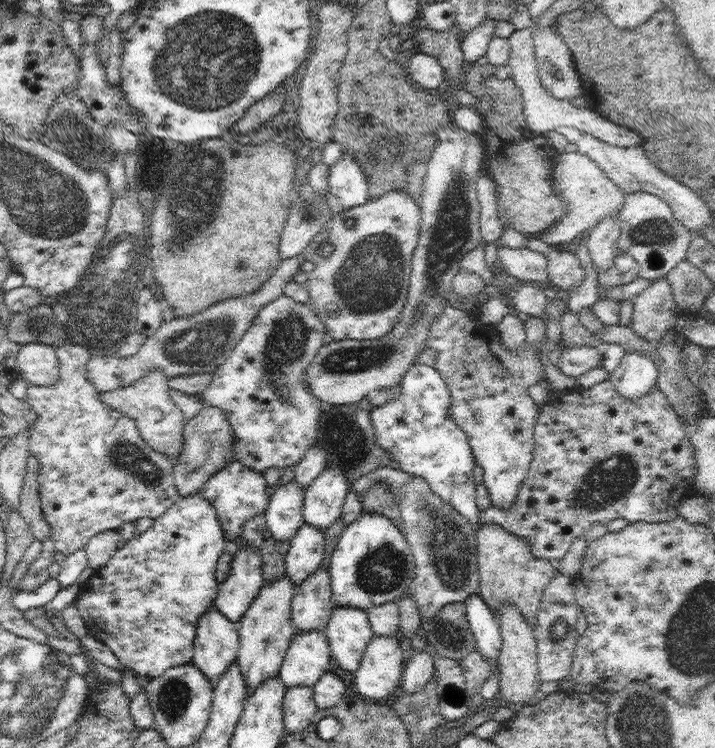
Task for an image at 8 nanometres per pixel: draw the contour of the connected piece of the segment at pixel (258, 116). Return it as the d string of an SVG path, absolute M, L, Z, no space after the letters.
M278 85L245 112L245 115L236 123L236 130L242 132L242 134L248 134L256 126L260 126L262 122L276 116L280 112L282 104L284 104L284 96L286 96L284 86Z

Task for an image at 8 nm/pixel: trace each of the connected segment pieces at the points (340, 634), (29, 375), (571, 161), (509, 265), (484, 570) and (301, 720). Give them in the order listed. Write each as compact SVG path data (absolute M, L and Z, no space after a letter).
M336 605L322 631L328 638L332 660L354 675L375 635L368 613L354 606Z
M40 342L21 345L14 370L17 378L23 379L28 384L38 386L55 384L60 372L56 346Z
M575 150L557 154L556 157L557 166L554 168L554 176L552 176L552 187L558 189L560 199L566 201L566 214L554 226L540 230L540 232L530 235L529 238L542 239L548 245L564 247L572 239L585 236L598 224L598 220L619 212L624 204L625 194L586 153Z
M502 246L498 249L498 257L502 261L501 272L504 275L515 276L523 284L539 284L543 287L551 285L546 254L526 246L516 249Z
M483 523L476 530L476 538L480 596L495 613L504 603L514 603L526 622L534 626L546 585L558 571L548 559L534 557L532 547L524 537L504 530L499 524Z
M298 685L286 689L283 698L284 732L302 732L314 718L317 706L314 702L314 689Z

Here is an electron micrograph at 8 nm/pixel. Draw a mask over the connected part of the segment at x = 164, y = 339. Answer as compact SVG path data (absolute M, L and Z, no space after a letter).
M299 256L282 259L276 272L258 291L240 297L230 297L217 302L208 309L180 319L162 321L156 332L146 337L138 352L128 357L97 356L92 354L85 364L86 379L98 393L126 387L145 376L154 368L165 371L166 376L175 378L188 374L214 372L227 360L230 353L252 324L258 311L283 294L286 283L300 272L302 260Z

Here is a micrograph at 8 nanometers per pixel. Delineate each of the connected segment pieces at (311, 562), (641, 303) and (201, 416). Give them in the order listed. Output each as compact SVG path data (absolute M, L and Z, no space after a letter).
M304 521L291 539L285 558L285 574L290 575L294 586L300 585L306 577L320 567L322 554L326 548L324 534L325 531L320 531L314 525Z
M660 277L631 299L633 302L633 313L630 326L640 337L657 342L668 329L675 328L677 317L679 316L679 308L672 294L673 290L670 281L668 281L667 277Z
M208 402L203 404L200 413L186 422L182 432L180 455L173 460L174 484L179 497L188 497L189 494L202 491L208 480L234 459L237 440L231 422L228 421L227 412L218 406L211 406Z

